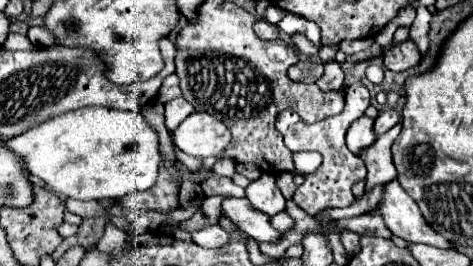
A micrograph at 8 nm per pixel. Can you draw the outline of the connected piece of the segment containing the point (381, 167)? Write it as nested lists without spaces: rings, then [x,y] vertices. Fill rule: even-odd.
[[[396,124],[392,130],[388,130],[386,134],[382,134],[370,148],[358,152],[356,156],[360,156],[368,168],[368,176],[366,176],[365,193],[370,192],[374,186],[384,184],[392,178],[396,178],[394,172],[394,164],[392,164],[392,156],[390,156],[390,146],[396,140],[396,136],[400,134],[402,124]]]

